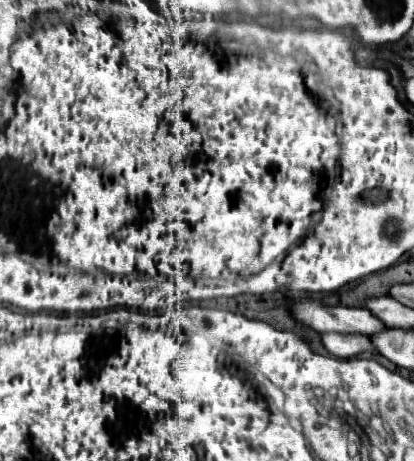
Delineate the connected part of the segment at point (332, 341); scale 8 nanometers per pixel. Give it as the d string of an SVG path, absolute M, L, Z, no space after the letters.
M322 334L326 350L338 358L352 358L362 352L376 354L378 350L368 336L346 336L346 334Z

